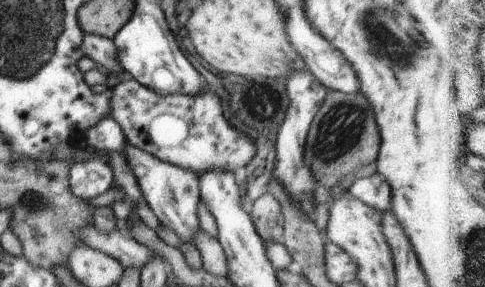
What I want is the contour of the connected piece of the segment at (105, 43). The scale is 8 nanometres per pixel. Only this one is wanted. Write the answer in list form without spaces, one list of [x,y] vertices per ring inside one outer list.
[[[88,34],[84,37],[84,52],[94,61],[96,68],[104,69],[113,78],[114,82],[129,77],[126,69],[118,61],[116,45],[112,39],[98,35]]]

